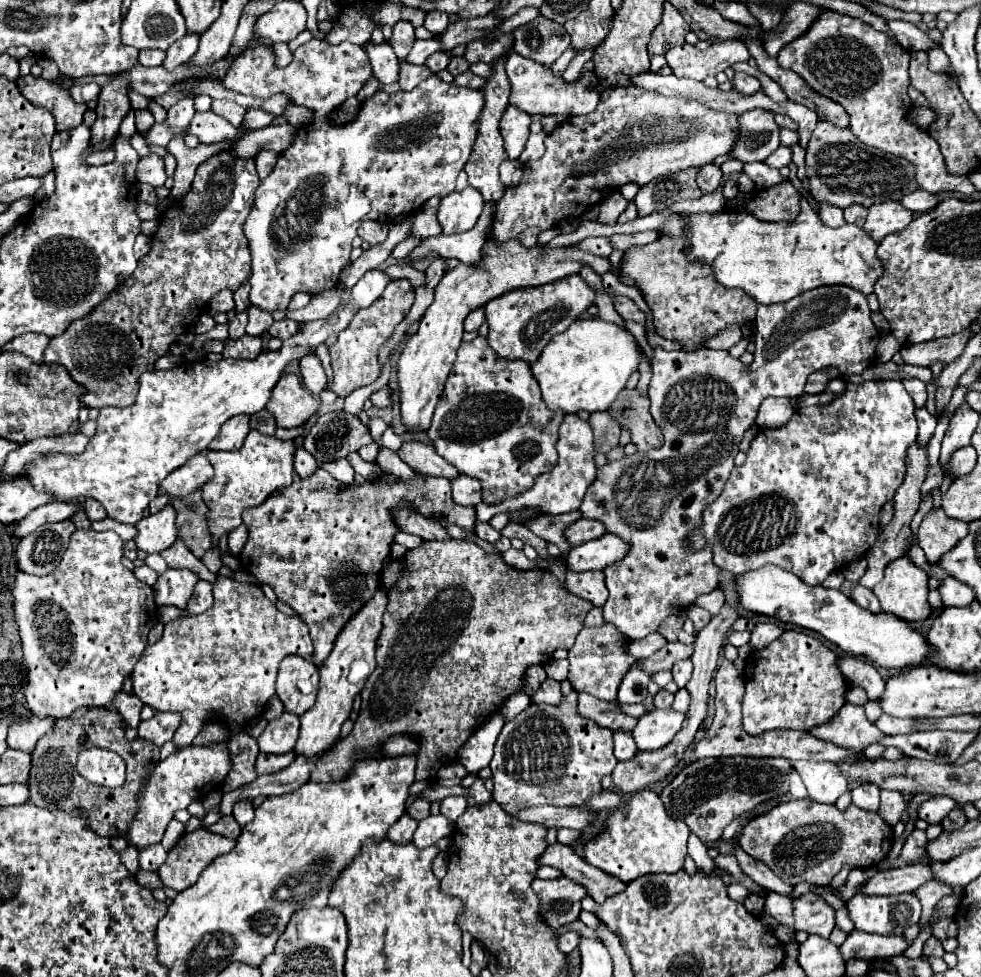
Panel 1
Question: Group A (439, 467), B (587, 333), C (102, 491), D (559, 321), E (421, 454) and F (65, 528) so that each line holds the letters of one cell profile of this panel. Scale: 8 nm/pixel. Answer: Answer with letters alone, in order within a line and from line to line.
A E
B
C
D
F

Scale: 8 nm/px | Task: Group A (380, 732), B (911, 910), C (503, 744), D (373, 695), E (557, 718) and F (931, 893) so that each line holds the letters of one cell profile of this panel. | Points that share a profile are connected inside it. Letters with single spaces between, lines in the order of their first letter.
A D
B
C E
F

